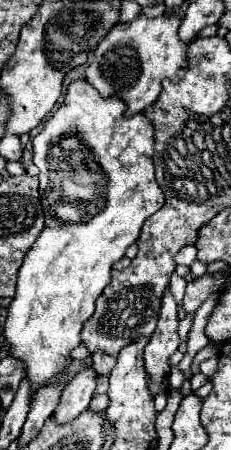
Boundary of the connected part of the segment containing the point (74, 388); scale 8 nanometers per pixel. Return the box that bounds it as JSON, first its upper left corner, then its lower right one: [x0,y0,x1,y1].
[52,366,96,424]

